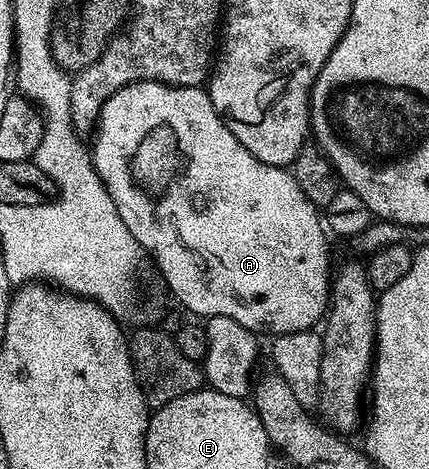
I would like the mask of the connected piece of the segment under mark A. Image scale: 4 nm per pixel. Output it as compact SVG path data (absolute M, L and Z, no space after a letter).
M146 81L130 83L115 93L113 97L109 97L103 110L99 112L98 135L99 140L96 141L95 147L93 143L93 158L97 173L112 195L117 211L121 213L121 219L125 221L133 237L143 247L144 252L149 253L150 258L151 255L155 258L155 267L159 270L160 277L167 282L172 297L185 310L192 311L195 314L192 316L233 317L233 321L245 325L250 331L256 333L264 331L267 337L310 331L324 318L329 307L333 266L331 267L331 255L327 252L329 235L325 230L320 208L307 199L290 170L257 161L257 157L253 157L253 153L249 153L249 149L245 149L245 145L241 145L237 137L233 137L233 133L223 122L223 117L215 112L210 94L202 86L168 87L166 83Z

